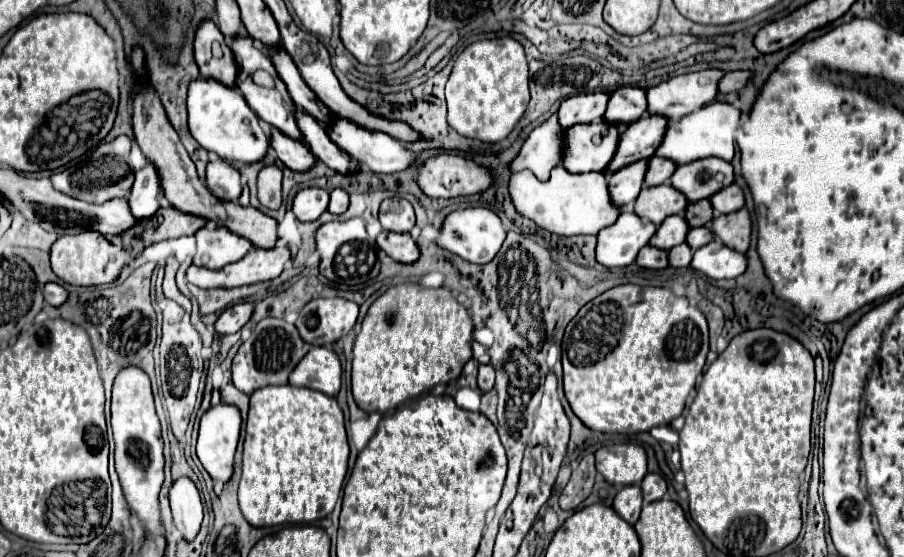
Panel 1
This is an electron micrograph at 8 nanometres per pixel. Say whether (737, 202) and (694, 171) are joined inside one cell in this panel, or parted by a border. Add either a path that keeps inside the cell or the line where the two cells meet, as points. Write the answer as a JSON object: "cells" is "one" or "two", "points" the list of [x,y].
{"cells":"two","points":[[709,199],[711,196],[714,196],[719,190],[722,190],[725,186],[730,186],[732,183],[734,183]]}

